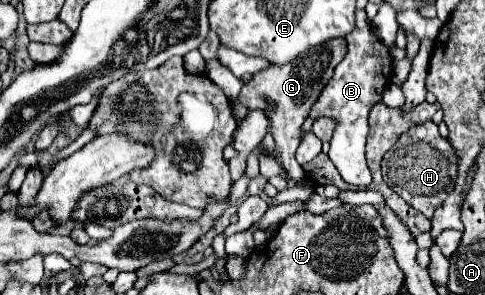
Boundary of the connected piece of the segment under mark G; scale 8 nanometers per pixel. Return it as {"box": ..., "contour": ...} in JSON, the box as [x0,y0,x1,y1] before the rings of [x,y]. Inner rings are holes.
{"box":[237,38,347,180],"contour":[[[345,38],[327,40],[325,44],[319,44],[319,46],[311,48],[311,50],[307,50],[303,56],[299,56],[297,60],[293,60],[293,62],[289,62],[285,66],[273,64],[271,68],[263,70],[263,72],[257,72],[253,76],[253,80],[247,82],[245,88],[239,92],[237,100],[245,108],[261,108],[261,110],[265,110],[267,118],[275,124],[275,128],[271,128],[273,138],[275,138],[275,152],[273,154],[281,156],[283,168],[289,172],[289,176],[293,180],[307,178],[305,172],[303,172],[303,168],[295,160],[295,150],[297,150],[297,146],[301,142],[299,140],[301,124],[307,118],[311,104],[317,100],[317,96],[325,88],[327,80],[331,78],[335,66],[345,58],[345,54],[347,54],[347,42],[345,42]],[[267,100],[273,100],[277,104],[275,112],[267,112],[267,104],[265,104]]]}

